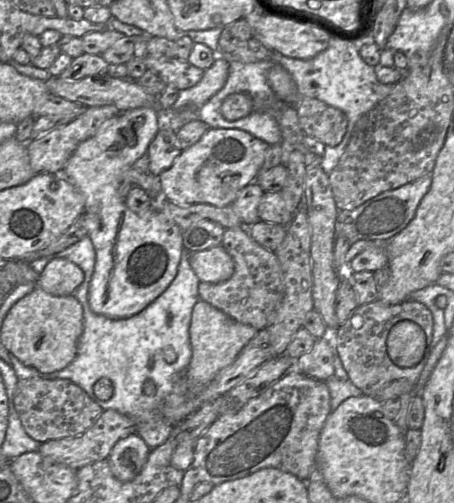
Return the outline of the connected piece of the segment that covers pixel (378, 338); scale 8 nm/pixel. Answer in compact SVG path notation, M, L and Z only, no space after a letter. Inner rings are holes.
M380 300L358 306L349 318L336 330L335 350L342 361L350 380L364 395L374 396L383 387L395 380L407 380L416 385L431 353L433 336L433 316L422 303L407 300L399 304L388 305ZM402 320L418 324L426 336L426 351L422 360L413 367L400 367L388 356L386 341L390 329Z

